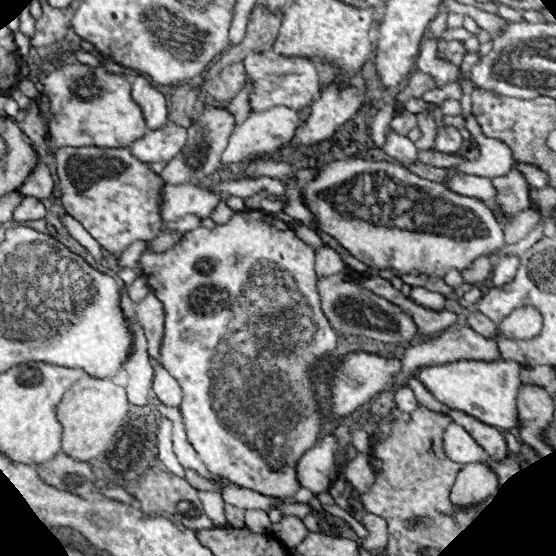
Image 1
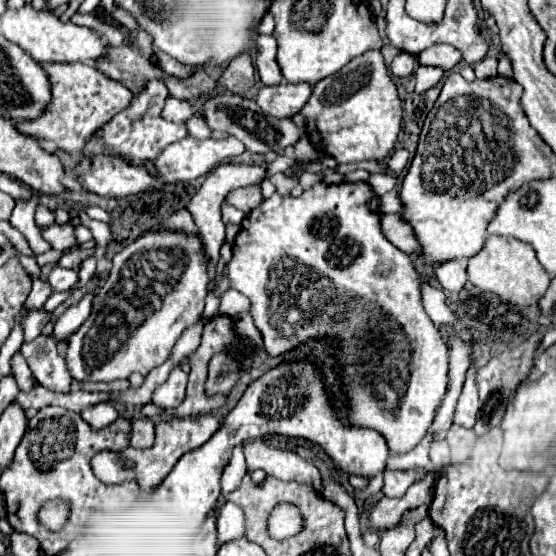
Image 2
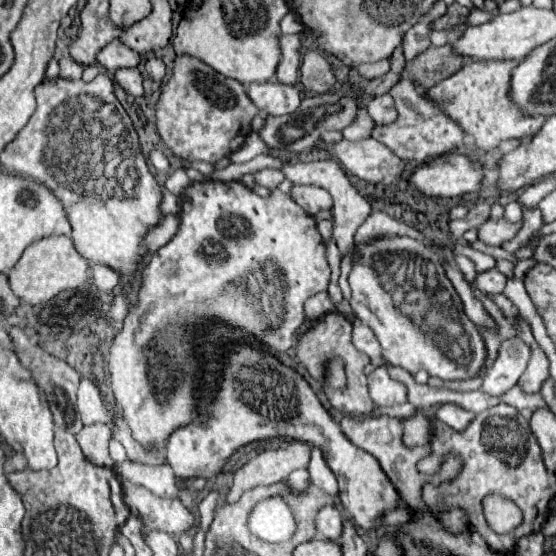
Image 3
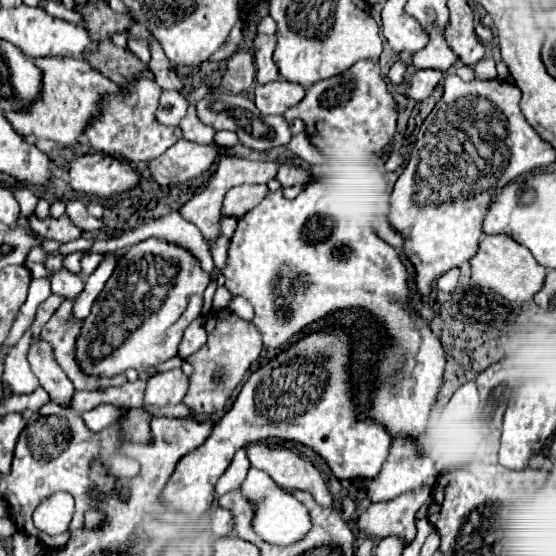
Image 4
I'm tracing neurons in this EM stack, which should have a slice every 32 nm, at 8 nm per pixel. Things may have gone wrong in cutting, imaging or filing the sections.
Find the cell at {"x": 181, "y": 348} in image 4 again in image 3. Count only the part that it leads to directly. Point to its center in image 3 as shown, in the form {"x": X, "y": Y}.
{"x": 363, "y": 340}

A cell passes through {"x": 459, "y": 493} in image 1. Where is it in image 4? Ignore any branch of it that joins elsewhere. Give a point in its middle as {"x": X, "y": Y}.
{"x": 233, "y": 555}

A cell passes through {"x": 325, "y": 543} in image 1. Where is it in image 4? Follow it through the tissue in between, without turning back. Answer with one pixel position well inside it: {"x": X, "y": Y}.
{"x": 389, "y": 552}

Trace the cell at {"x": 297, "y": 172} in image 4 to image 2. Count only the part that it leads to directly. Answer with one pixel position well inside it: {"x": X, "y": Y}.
{"x": 284, "y": 183}

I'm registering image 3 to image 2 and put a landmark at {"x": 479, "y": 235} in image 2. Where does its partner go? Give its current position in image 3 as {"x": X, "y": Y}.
{"x": 76, "y": 235}

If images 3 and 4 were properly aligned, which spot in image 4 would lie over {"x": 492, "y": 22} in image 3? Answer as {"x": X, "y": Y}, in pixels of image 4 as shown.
{"x": 63, "y": 22}

